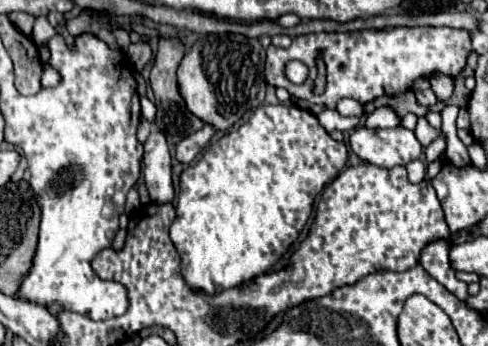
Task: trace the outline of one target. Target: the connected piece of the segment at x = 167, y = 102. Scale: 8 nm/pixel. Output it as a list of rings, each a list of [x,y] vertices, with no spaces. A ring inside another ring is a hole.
[[[161,39],[153,69],[151,69],[151,77],[149,77],[153,95],[155,95],[155,107],[157,107],[155,125],[165,135],[169,145],[177,145],[181,139],[185,139],[187,135],[191,135],[203,127],[203,121],[185,109],[185,103],[183,103],[181,95],[177,93],[177,67],[179,67],[181,59],[183,59],[183,43],[179,39]]]

